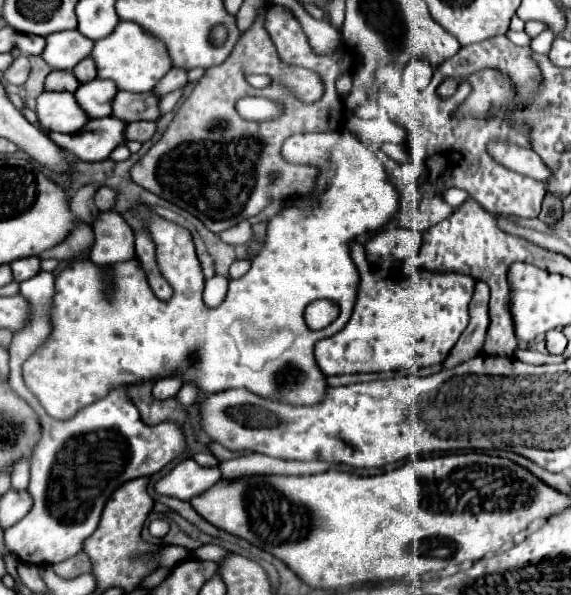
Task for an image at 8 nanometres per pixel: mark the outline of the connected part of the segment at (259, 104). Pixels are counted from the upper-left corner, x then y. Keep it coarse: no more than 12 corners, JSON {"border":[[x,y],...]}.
{"border":[[262,96],[236,104],[244,120],[272,120],[284,114],[276,100]]}

